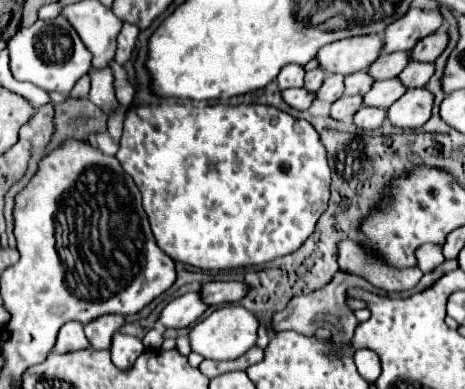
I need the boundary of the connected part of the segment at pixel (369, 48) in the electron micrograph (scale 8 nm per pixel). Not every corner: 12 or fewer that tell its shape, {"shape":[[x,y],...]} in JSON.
{"shape":[[379,35],[329,43],[317,51],[325,73],[365,71],[381,51]]}

